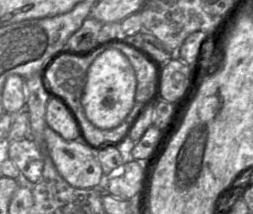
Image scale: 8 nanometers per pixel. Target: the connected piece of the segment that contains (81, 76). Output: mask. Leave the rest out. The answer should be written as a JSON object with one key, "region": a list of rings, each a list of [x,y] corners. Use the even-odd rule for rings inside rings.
{"region":[[[103,44],[88,54],[68,52],[56,54],[50,59],[45,75],[50,90],[60,95],[70,105],[84,127],[91,128],[99,137],[112,139],[117,137],[118,133],[124,129],[126,121],[122,122],[121,127],[119,125],[111,130],[98,129],[86,119],[81,105],[88,68],[91,65],[89,62],[108,48],[111,48],[111,46]]]}

